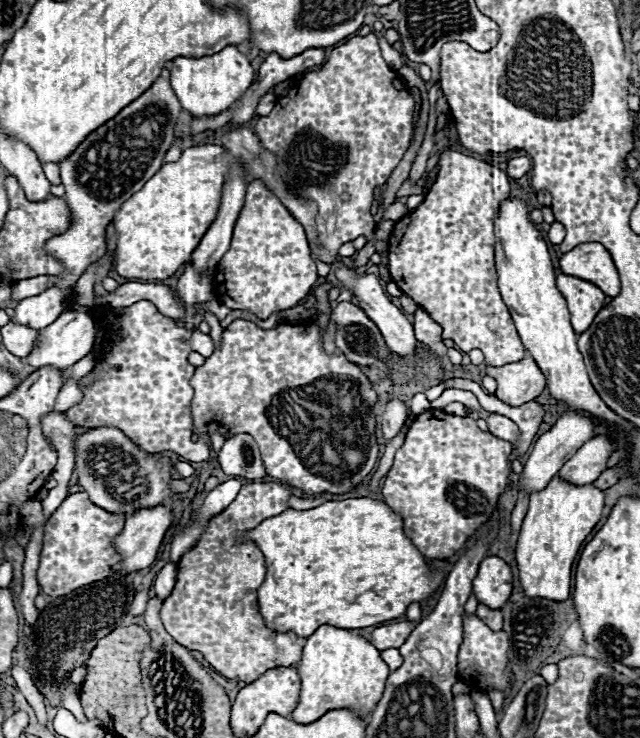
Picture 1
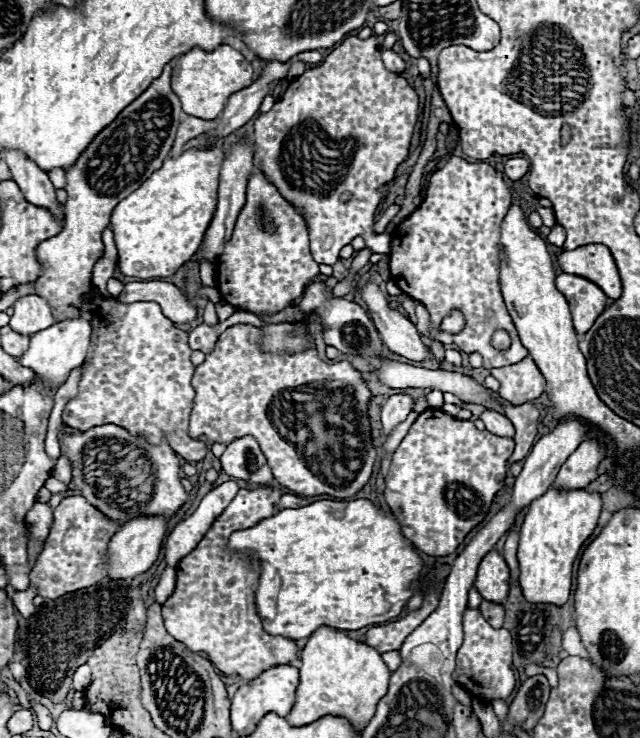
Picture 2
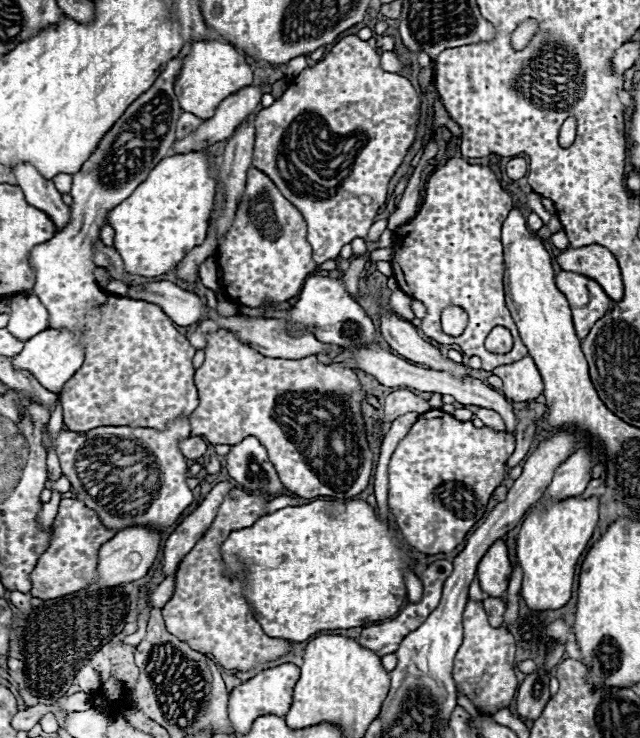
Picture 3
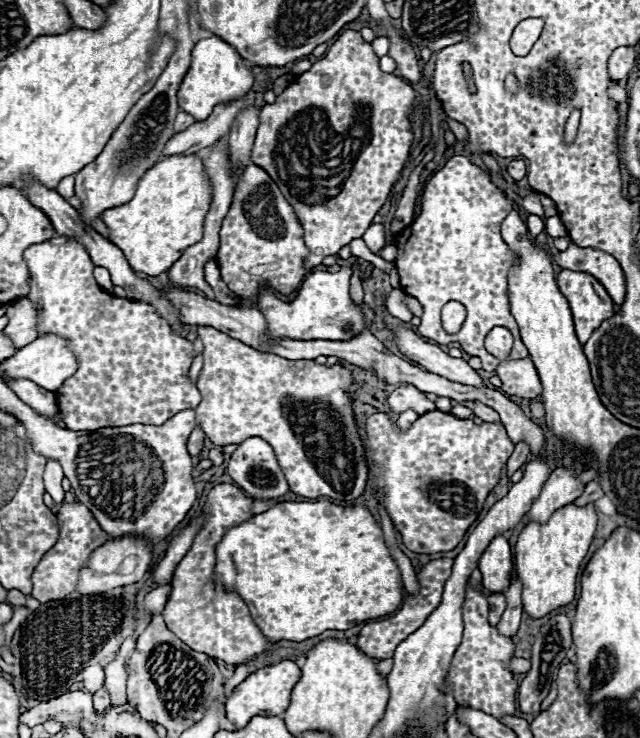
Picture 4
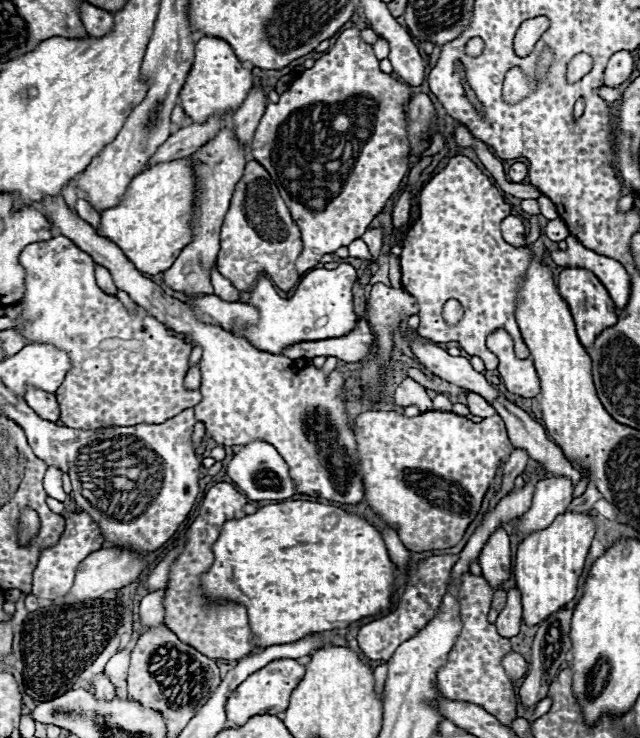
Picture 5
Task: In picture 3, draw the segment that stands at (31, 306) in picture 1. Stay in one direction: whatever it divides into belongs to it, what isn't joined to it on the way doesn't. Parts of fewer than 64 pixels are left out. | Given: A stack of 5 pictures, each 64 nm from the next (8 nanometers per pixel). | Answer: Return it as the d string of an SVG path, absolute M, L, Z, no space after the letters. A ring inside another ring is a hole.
M18 294L10 302L10 322L6 328L14 338L26 342L48 328L48 312L36 296Z

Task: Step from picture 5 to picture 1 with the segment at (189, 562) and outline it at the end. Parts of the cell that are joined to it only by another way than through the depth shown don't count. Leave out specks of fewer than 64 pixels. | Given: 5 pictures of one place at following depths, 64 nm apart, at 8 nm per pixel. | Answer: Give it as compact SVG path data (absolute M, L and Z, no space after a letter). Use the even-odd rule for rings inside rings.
M254 482L248 486L242 486L238 492L236 500L218 516L214 516L208 526L204 528L204 534L200 536L198 544L186 552L180 562L177 563L178 572L176 586L172 594L164 600L160 616L162 622L168 630L168 634L188 650L196 650L204 654L204 660L222 676L230 680L240 680L240 682L254 682L258 676L262 676L270 668L278 666L294 666L300 662L302 646L298 642L298 636L292 632L274 632L264 626L264 620L258 612L258 602L256 602L256 590L260 588L264 576L266 576L266 564L262 552L256 548L256 544L242 542L236 544L236 538L242 536L242 532L248 532L250 528L256 528L262 520L270 516L278 516L284 512L286 500L292 496L292 488L278 484L278 482Z

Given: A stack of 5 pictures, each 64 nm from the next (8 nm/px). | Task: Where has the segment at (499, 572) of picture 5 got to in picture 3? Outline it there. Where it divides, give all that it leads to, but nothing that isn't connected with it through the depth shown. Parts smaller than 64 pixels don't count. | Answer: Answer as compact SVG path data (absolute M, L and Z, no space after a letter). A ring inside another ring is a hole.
M496 540L484 558L478 564L478 578L480 586L488 596L500 598L508 588L508 578L512 574L512 566L508 560L508 550L504 540Z

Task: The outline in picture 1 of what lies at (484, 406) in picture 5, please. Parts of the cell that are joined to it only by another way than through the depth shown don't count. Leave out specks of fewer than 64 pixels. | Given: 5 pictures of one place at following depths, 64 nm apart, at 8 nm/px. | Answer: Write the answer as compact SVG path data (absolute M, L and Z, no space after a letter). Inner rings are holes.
M490 414L486 418L486 424L488 424L488 432L492 432L494 436L498 436L502 440L508 440L508 442L516 444L516 440L518 440L518 426L512 420L508 420L506 416Z

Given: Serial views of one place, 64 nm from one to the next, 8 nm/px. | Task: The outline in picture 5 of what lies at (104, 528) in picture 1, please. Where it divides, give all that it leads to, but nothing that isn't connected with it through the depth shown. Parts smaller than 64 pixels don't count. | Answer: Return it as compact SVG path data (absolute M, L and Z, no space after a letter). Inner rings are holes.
M74 512L74 514L66 514L66 530L60 536L60 540L50 546L44 548L38 556L38 566L34 570L34 586L32 586L32 594L42 598L42 600L54 600L58 596L64 596L72 584L76 568L78 564L92 552L96 552L98 548L102 548L104 536L98 528L98 524L94 524L94 520L90 516L86 516L86 512Z

